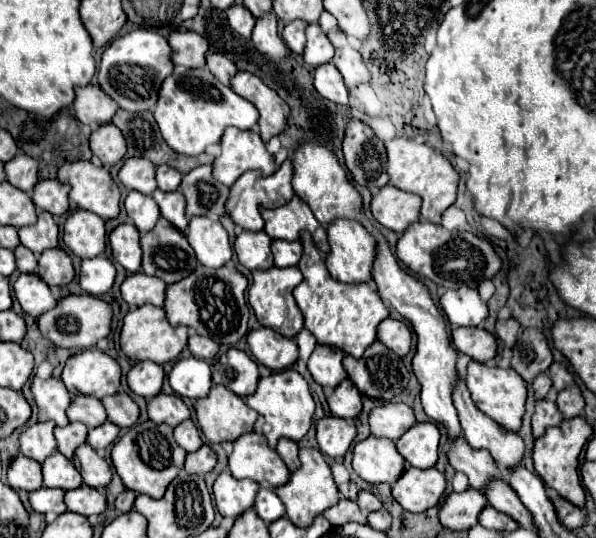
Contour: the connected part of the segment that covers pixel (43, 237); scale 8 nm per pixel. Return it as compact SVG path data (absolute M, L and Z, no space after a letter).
M38 210L38 222L32 226L24 226L18 230L20 242L30 248L36 256L40 256L48 248L58 246L58 224L54 228L54 218L50 212Z

